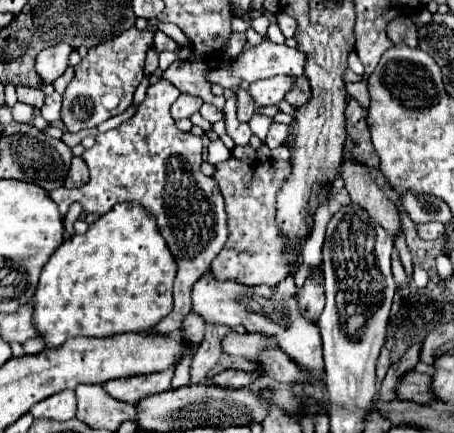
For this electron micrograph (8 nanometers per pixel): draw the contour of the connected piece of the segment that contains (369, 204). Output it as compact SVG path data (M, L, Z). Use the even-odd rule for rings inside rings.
M346 159L342 165L344 187L350 193L354 205L360 205L368 211L368 215L384 227L390 237L398 237L402 233L402 219L398 207L384 195L384 191L370 179L368 169L352 159Z

